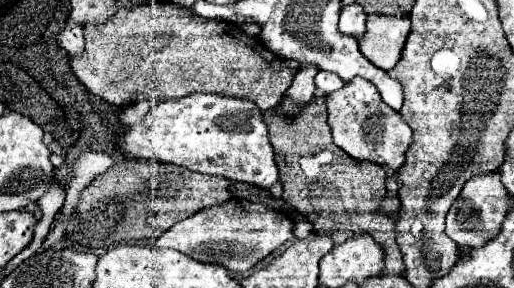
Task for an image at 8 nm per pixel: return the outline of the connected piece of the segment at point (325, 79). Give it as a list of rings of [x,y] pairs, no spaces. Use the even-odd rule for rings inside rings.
[[[319,70],[319,74],[315,76],[315,86],[317,86],[317,92],[319,94],[331,94],[331,92],[335,92],[337,88],[341,88],[345,82],[337,76],[337,74],[333,74],[333,72],[323,72],[323,70]]]

